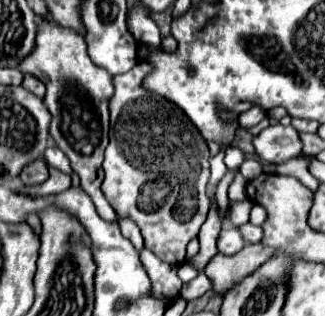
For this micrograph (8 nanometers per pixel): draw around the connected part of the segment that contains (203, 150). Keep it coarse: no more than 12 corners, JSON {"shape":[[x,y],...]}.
{"shape":[[115,75],[101,189],[179,267],[207,219],[209,147]]}

